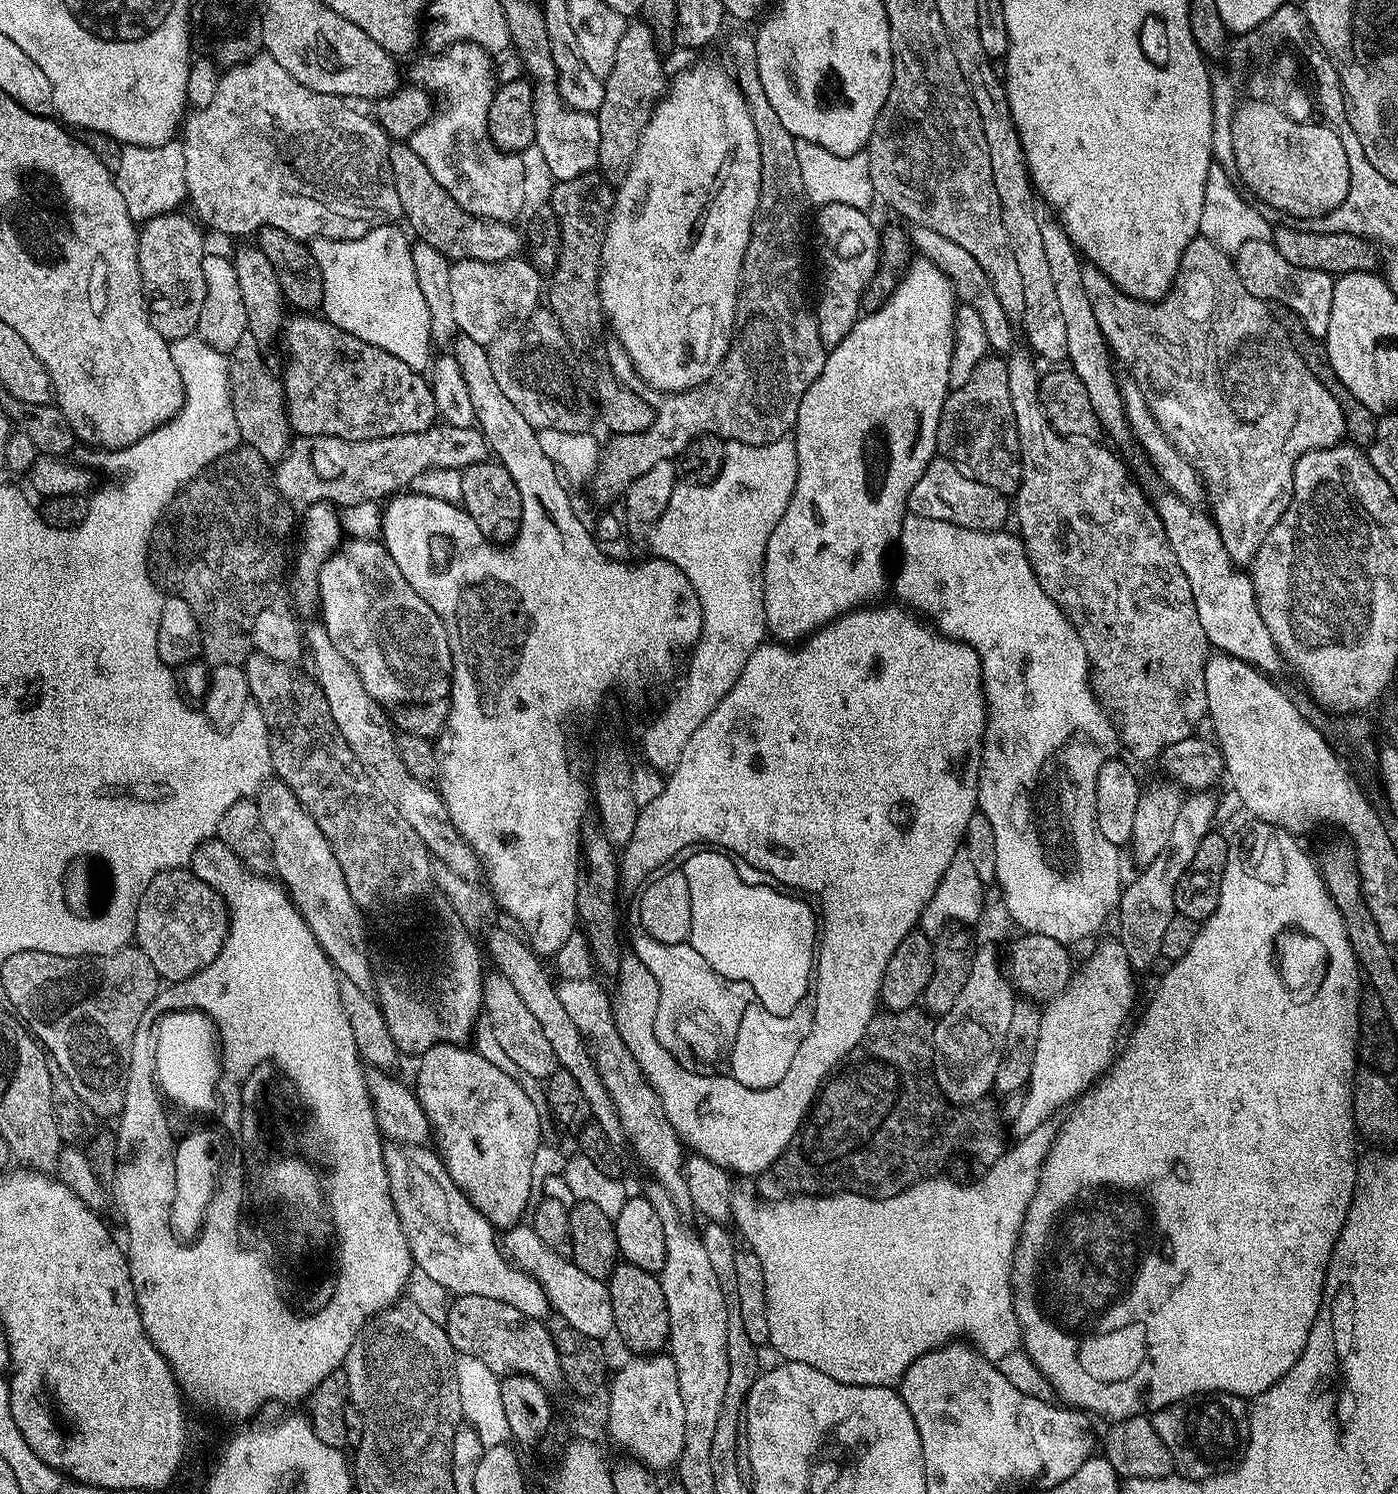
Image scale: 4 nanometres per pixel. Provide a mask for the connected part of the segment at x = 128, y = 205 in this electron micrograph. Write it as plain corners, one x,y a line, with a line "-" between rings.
173,141
152,147
121,145
119,155
110,166
112,184
122,196
127,214
133,220
140,218
140,209
146,216
168,214
175,211
181,201
187,199
181,150
182,146

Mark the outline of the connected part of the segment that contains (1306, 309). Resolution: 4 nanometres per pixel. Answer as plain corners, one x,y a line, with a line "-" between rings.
1254,239
1246,242
1235,253
1236,272
1242,278
1242,284
1250,294
1263,300
1280,302
1298,314
1307,330
1314,336
1327,337
1330,324
1330,310
1336,299
1333,275
1320,270
1306,270
1286,262
1278,253
1273,241

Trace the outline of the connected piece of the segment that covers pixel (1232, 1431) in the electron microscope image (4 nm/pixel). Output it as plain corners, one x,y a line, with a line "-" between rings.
1201,1394
1151,1413
1150,1419
1158,1438
1165,1443
1174,1460
1178,1462
1179,1475
1184,1478
1207,1478
1228,1471
1234,1461
1244,1455
1244,1446
1248,1439
1248,1409
1249,1405
1238,1396

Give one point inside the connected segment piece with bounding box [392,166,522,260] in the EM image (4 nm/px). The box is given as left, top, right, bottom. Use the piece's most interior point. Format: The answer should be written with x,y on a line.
431,212

